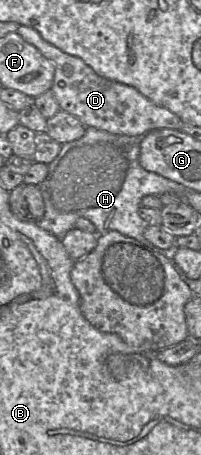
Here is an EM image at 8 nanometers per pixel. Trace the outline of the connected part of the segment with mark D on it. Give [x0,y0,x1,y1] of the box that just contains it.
[16,25,182,138]

